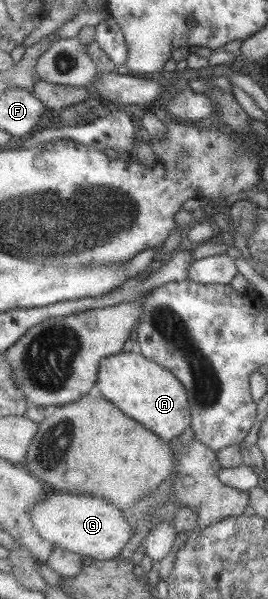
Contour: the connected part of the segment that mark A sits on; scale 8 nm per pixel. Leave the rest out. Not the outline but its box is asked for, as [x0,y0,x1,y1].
[96,349,193,442]

